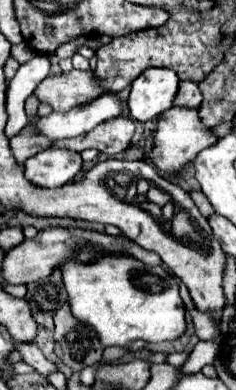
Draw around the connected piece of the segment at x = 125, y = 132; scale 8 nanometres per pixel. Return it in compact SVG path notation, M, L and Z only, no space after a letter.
M117 116L117 118L109 118L107 122L101 122L99 126L95 126L91 132L79 136L79 138L71 138L71 140L57 140L51 144L51 148L65 148L65 150L75 150L75 152L83 152L87 148L97 148L109 156L123 152L133 138L133 120L127 116Z

